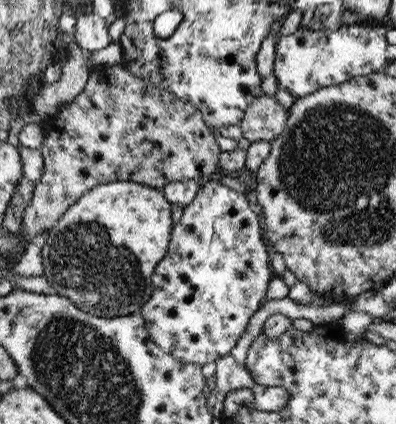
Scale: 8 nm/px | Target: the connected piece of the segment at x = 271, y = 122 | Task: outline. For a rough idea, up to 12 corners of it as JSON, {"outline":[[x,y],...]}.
{"outline":[[275,95],[254,99],[239,125],[250,143],[271,143],[289,109]]}

